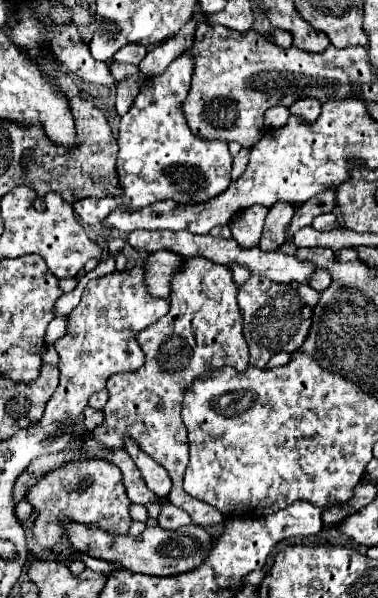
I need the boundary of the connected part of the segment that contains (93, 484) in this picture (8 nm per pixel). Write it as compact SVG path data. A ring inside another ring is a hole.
M100 458L70 462L58 470L48 472L26 490L26 502L30 502L38 512L38 518L32 524L32 536L42 548L52 548L58 542L68 542L64 520L96 526L112 536L128 534L128 526L132 524L128 514L130 500L122 486L122 474L116 464Z

